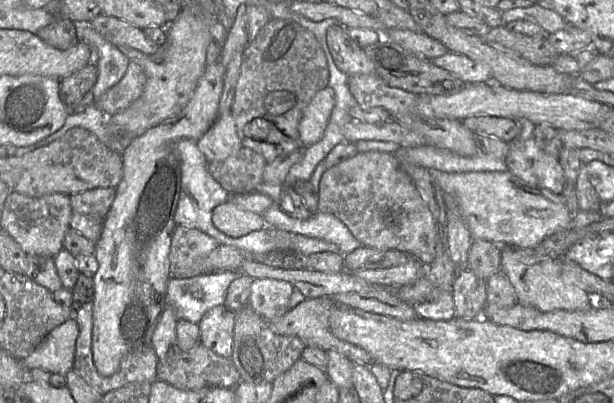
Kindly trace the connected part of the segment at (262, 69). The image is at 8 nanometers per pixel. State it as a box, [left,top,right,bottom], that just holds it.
[231,17,329,164]

